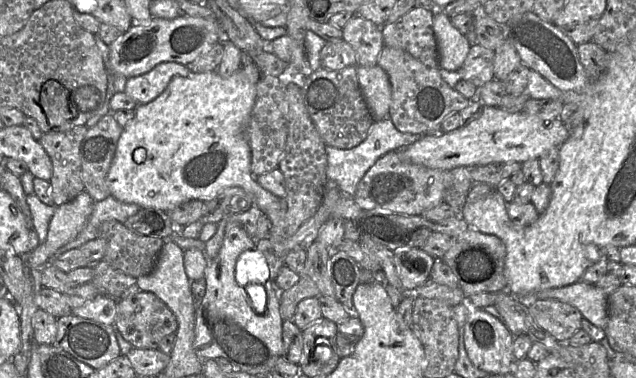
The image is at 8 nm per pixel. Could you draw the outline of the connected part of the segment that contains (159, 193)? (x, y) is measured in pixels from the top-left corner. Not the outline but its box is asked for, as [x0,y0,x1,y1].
[107,63,281,226]

